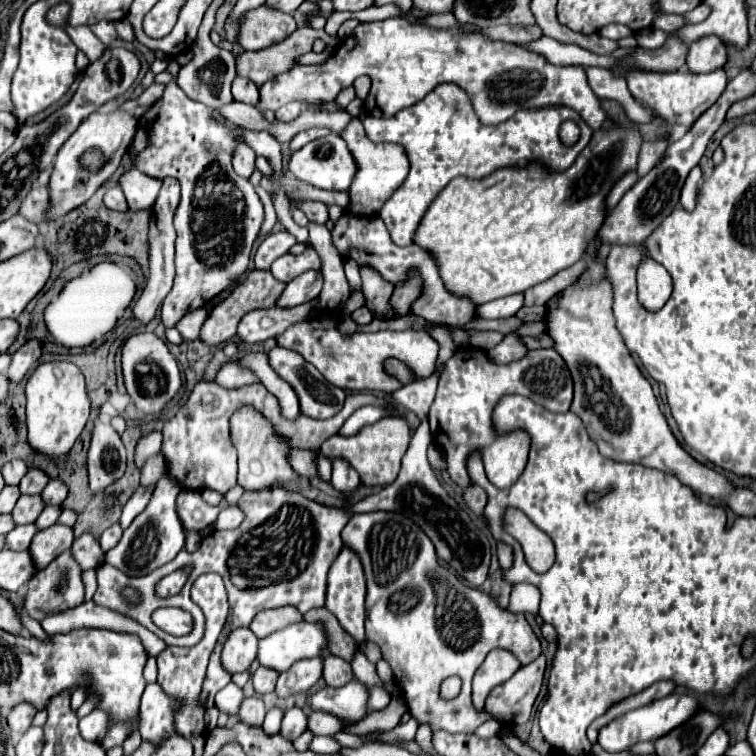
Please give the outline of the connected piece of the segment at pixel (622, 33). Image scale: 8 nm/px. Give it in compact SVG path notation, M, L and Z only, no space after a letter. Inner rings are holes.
M618 23L606 25L606 27L600 31L600 35L608 37L608 39L614 39L614 41L618 41L618 39L622 39L622 37L628 37L630 33L632 33L632 31L630 31L628 27L622 27L622 25L618 25Z

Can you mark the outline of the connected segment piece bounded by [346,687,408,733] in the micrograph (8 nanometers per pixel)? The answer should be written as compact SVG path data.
M396 687L394 693L392 693L392 701L390 701L390 705L386 709L382 709L382 711L370 711L370 715L366 715L366 719L362 719L360 723L348 727L346 731L350 731L350 733L368 733L368 731L376 731L376 729L390 731L390 729L394 729L398 725L400 717L406 711L408 709L406 709L406 703L402 699L400 687Z

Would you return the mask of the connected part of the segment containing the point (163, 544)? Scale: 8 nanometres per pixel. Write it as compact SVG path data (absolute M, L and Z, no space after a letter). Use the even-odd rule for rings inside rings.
M162 477L156 483L156 491L148 507L130 523L130 527L124 531L118 545L104 553L104 561L130 577L148 575L156 571L158 567L162 567L164 563L172 561L176 553L184 549L184 529L176 515L176 495L178 493L180 493L180 485L170 477Z

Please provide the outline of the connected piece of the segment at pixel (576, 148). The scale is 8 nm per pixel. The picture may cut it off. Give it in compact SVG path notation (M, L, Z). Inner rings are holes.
M454 83L434 87L422 101L414 103L398 111L390 119L362 119L366 137L374 141L392 141L404 147L410 171L404 183L392 193L392 197L380 209L380 219L386 223L392 239L400 247L414 245L414 235L422 217L426 215L432 201L438 193L458 175L466 175L470 179L480 179L496 171L504 165L522 167L528 161L542 161L554 167L554 171L562 171L570 167L578 153L590 141L592 129L574 113L570 107L544 107L532 111L518 111L506 123L484 127L480 125L468 95ZM564 121L576 121L580 127L580 139L574 145L564 145L558 137L560 125Z

